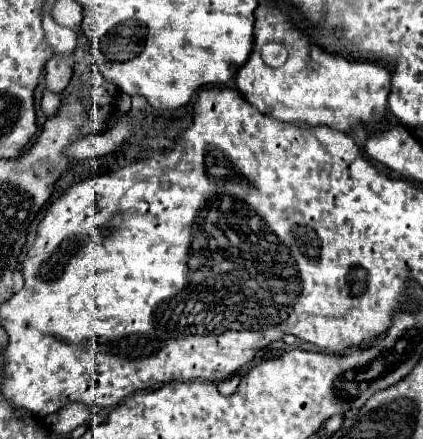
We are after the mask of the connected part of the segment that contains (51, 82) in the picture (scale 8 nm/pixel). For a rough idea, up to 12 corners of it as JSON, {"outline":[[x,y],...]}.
{"outline":[[51,57],[45,67],[45,89],[61,93],[71,81],[65,57]]}

